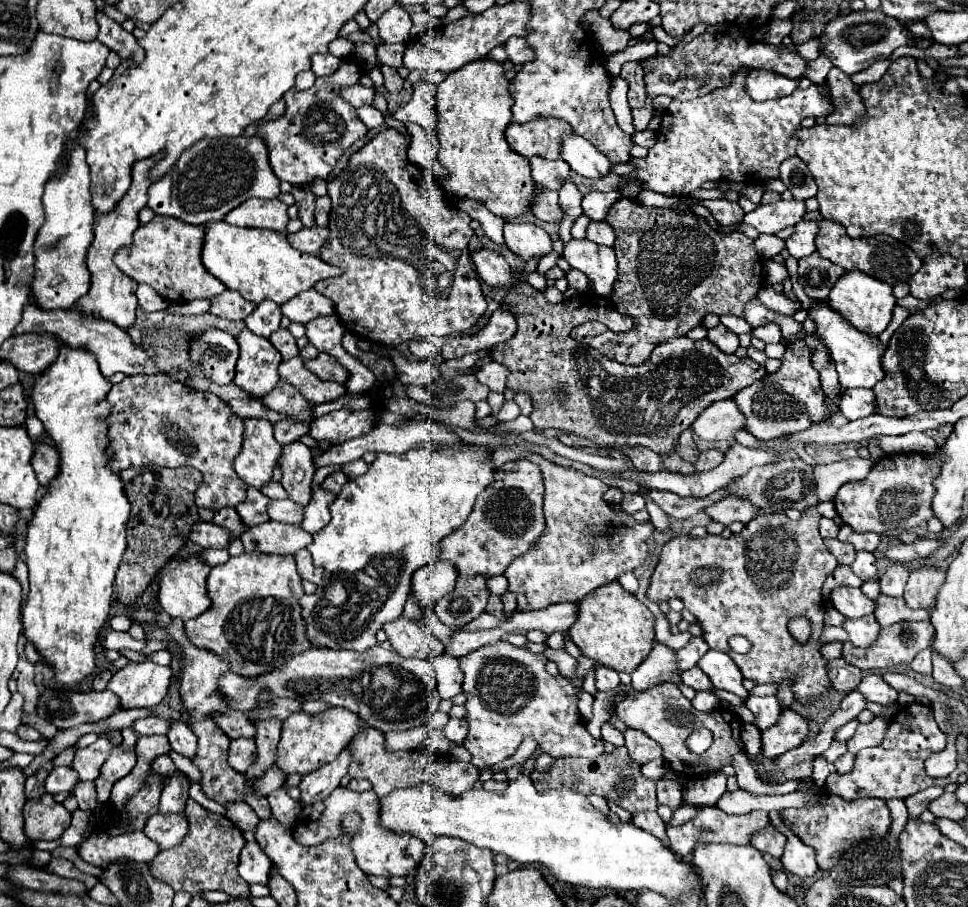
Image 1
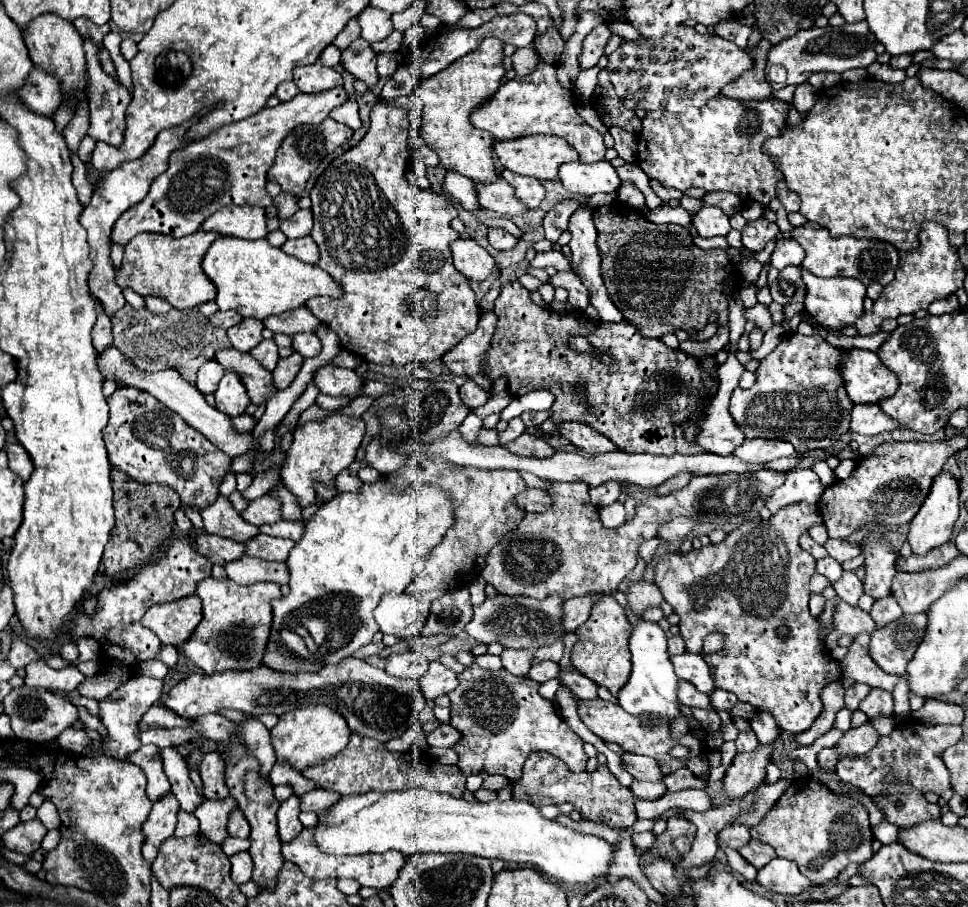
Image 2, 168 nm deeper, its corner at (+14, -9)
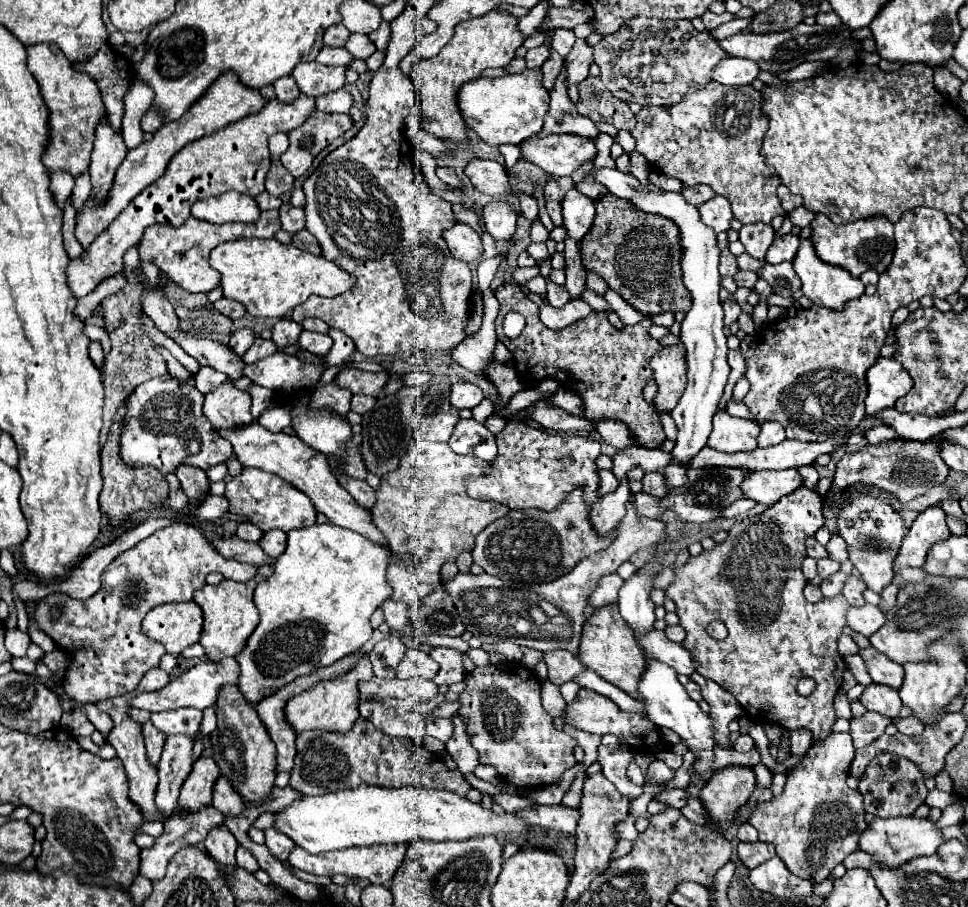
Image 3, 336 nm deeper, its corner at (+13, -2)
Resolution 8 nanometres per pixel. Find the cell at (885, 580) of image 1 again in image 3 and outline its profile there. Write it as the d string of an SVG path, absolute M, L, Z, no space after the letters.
M849 492L841 502L837 514L837 534L845 540L849 548L849 560L859 570L863 582L869 590L881 592L893 580L893 562L901 548L901 542L907 534L907 526L901 514L881 496L869 492Z

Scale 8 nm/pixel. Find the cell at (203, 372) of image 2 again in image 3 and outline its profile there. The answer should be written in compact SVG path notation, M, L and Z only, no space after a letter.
M201 368L201 370L195 374L197 390L201 390L203 394L213 392L213 390L215 390L217 386L221 386L225 380L227 380L227 376L221 374L221 372L215 372L213 368Z

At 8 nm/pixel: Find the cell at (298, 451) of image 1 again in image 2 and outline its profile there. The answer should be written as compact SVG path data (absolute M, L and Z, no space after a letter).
M266 493L258 499L254 499L248 509L242 513L242 517L248 523L254 523L256 527L262 523L276 523L282 519L282 511L280 511L280 499L272 493Z

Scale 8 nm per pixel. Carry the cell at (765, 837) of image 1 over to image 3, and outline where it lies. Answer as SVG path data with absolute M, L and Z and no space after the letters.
M741 842L737 846L737 852L739 852L741 862L749 870L757 868L759 864L763 864L763 862L767 862L767 860L771 860L775 856L775 848L771 844L767 844L767 842L751 842L751 844Z

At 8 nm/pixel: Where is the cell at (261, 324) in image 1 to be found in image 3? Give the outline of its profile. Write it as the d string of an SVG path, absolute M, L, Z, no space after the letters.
M239 330L239 332L235 332L235 334L231 336L229 348L231 348L235 354L243 356L243 352L247 352L247 348L253 344L253 340L255 340L255 336L253 336L251 330Z

